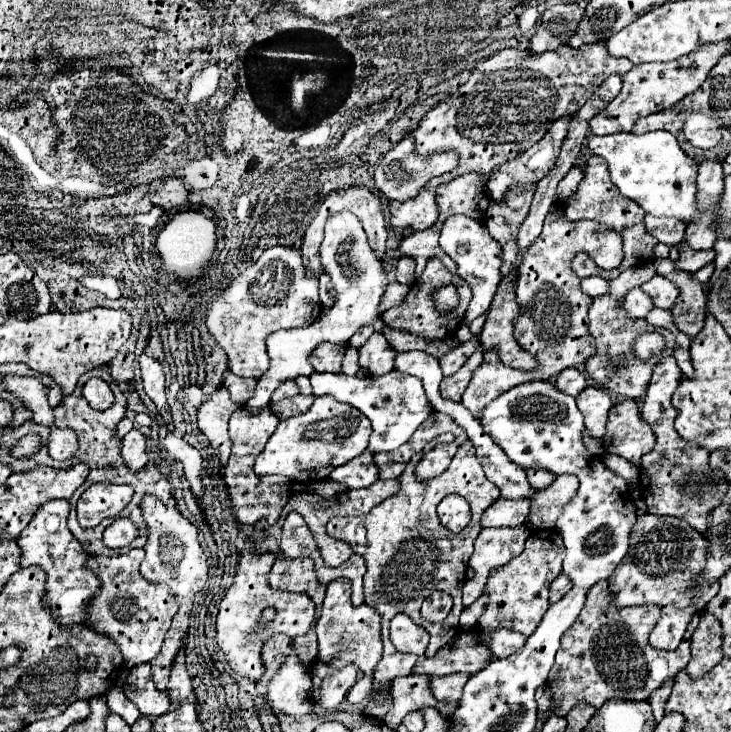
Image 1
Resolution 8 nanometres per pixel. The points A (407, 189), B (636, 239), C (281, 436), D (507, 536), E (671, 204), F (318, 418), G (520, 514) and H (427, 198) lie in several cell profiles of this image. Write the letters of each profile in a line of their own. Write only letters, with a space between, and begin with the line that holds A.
A
B
C F
D
E
G
H

